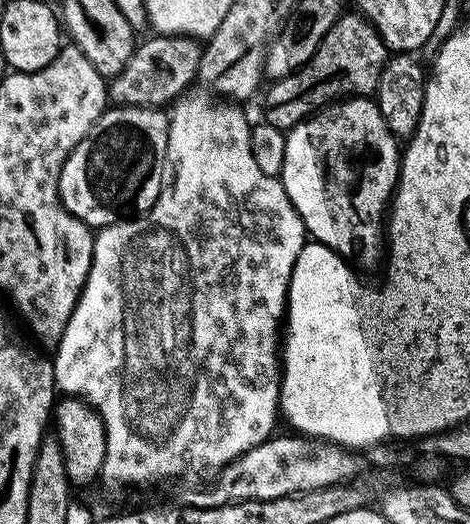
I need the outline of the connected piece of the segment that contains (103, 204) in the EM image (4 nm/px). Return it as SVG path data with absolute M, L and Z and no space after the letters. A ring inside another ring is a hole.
M117 106L105 109L103 114L98 116L98 120L86 132L86 136L70 152L66 164L60 173L60 202L66 207L72 215L78 220L82 220L90 228L103 228L112 226L115 222L131 220L137 216L144 215L152 205L158 200L160 190L164 187L166 181L166 163L168 160L168 119L169 115L163 109L154 106Z

